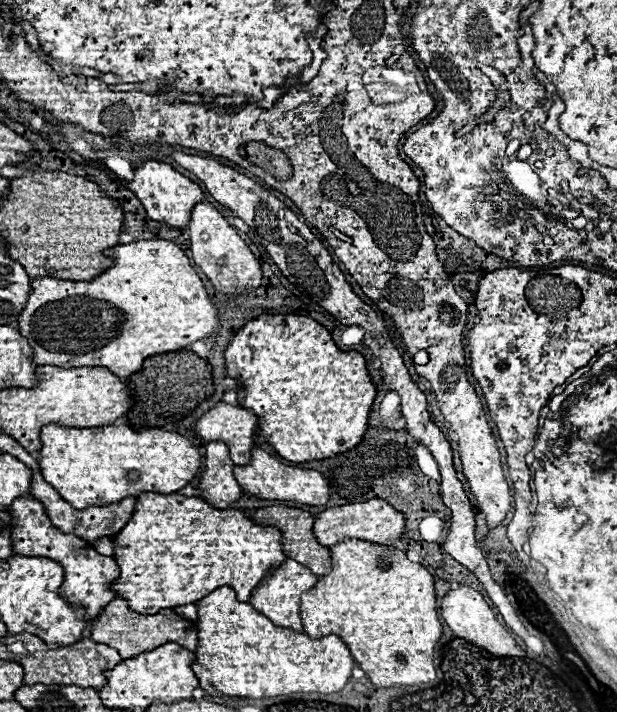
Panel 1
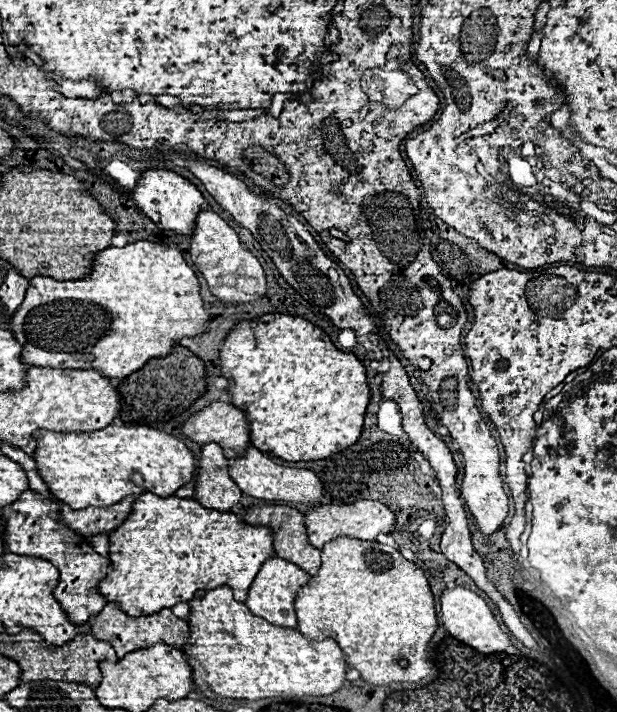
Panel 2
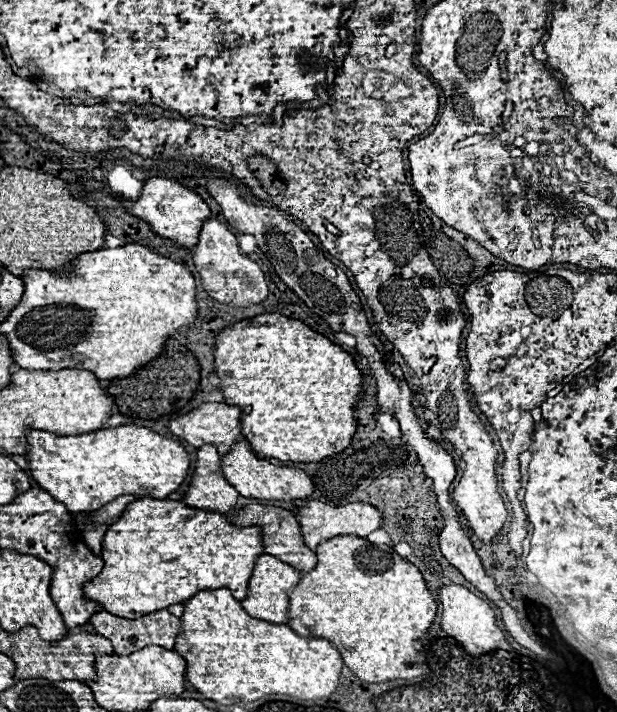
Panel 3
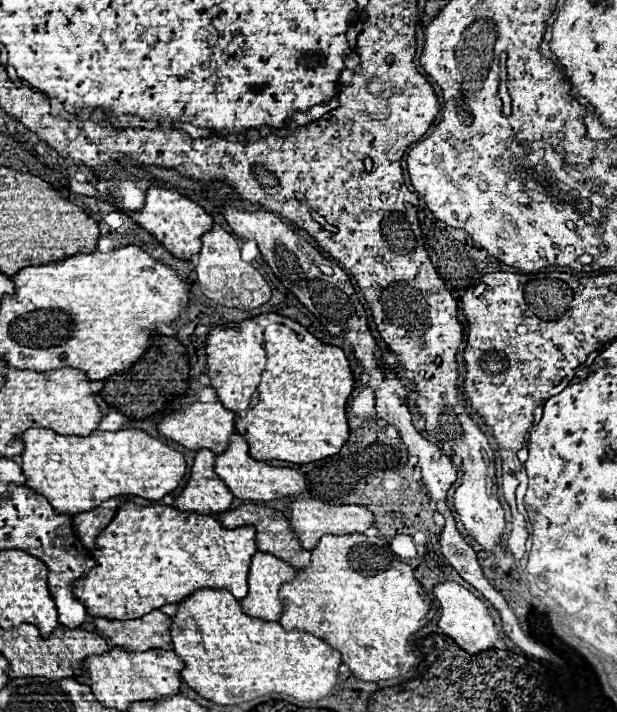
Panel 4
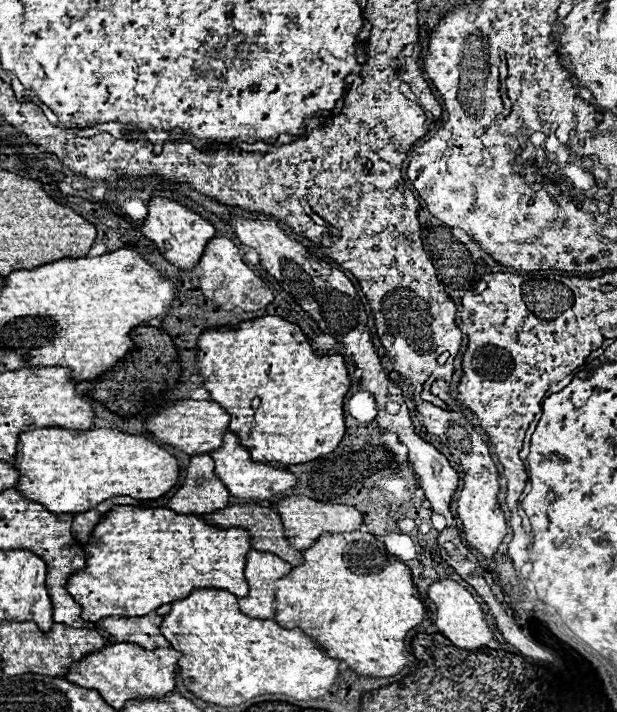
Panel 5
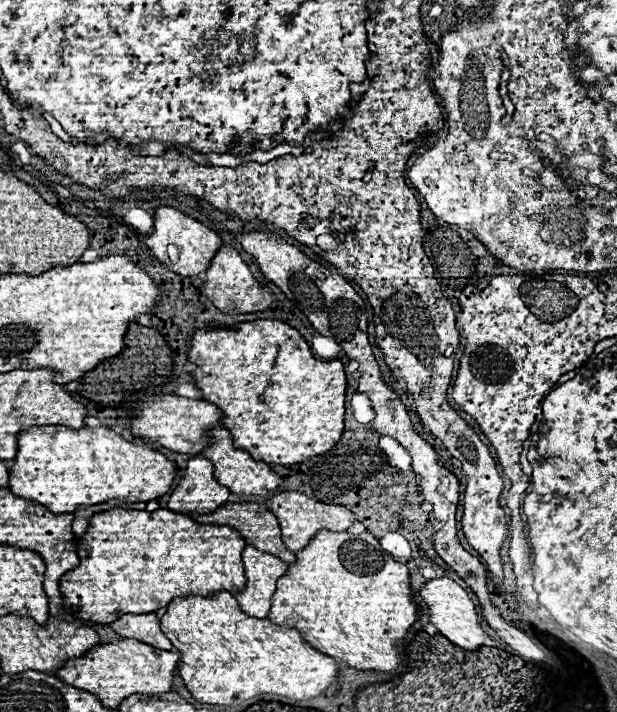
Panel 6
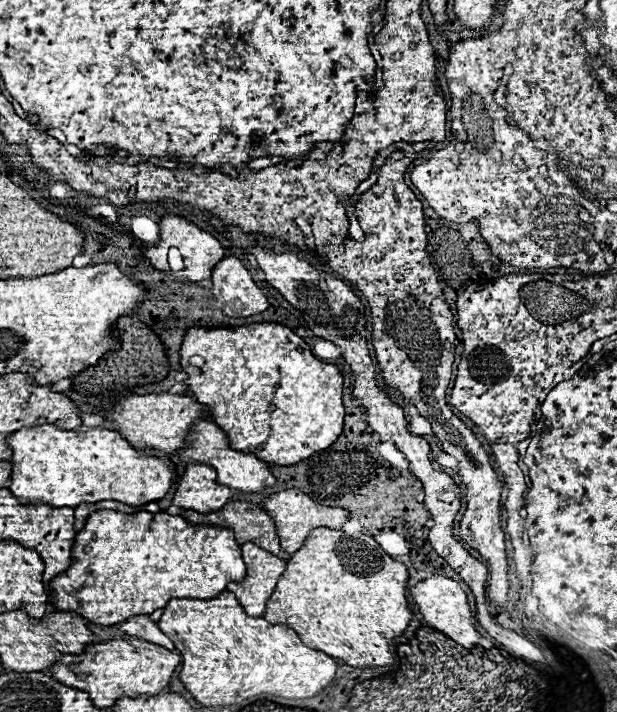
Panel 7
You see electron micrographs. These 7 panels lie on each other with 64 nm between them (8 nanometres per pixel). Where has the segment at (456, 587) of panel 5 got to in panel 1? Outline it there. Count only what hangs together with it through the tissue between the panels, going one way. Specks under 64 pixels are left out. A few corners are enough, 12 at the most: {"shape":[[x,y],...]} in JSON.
{"shape":[[480,592],[442,598],[454,636],[494,656],[526,656]]}

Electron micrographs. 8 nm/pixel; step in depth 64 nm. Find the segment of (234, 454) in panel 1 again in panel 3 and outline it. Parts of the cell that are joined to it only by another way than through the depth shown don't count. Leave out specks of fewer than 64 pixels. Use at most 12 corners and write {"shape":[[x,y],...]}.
{"shape":[[204,402],[168,424],[194,448],[224,456],[242,438],[240,410]]}

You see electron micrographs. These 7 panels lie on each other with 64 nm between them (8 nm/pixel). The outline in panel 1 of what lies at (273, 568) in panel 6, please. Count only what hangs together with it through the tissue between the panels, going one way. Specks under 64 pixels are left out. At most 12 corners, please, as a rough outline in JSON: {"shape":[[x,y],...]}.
{"shape":[[294,560],[278,564],[250,604],[272,624],[302,632],[300,594],[316,576]]}

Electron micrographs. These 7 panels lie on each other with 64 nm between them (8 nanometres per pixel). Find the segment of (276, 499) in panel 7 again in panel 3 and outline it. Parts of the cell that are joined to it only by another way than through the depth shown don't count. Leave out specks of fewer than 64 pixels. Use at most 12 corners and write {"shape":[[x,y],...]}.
{"shape":[[364,502],[298,506],[304,542],[326,538],[366,538],[382,528],[382,514]]}

